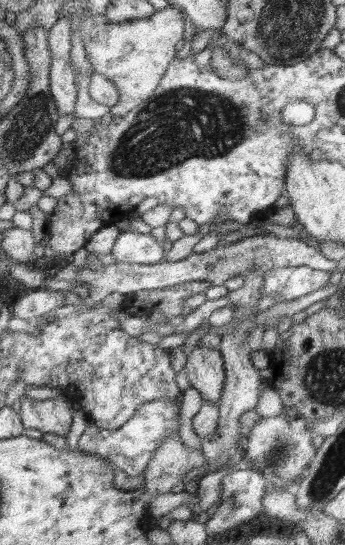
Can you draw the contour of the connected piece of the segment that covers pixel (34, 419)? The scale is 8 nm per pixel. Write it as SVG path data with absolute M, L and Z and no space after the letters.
M61 393L55 400L31 400L22 396L21 408L17 413L24 428L36 428L41 433L51 432L66 437L71 429L72 412L71 399Z

